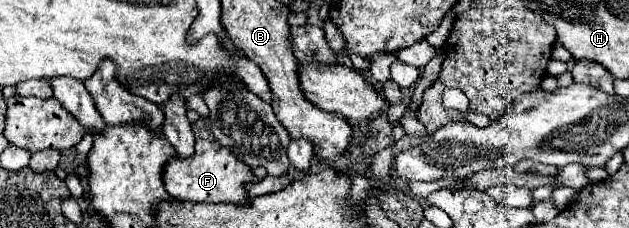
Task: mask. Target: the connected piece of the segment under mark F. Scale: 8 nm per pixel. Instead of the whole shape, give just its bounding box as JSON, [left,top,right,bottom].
[165,139,259,205]

